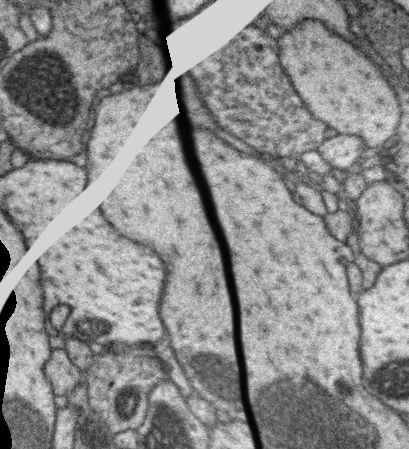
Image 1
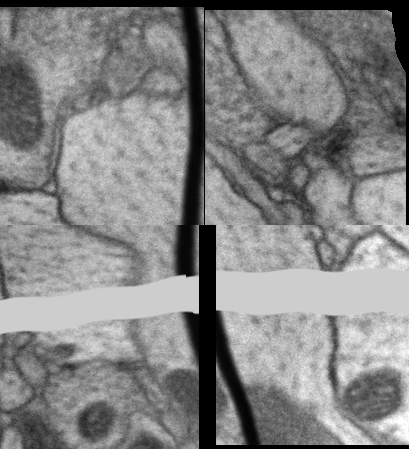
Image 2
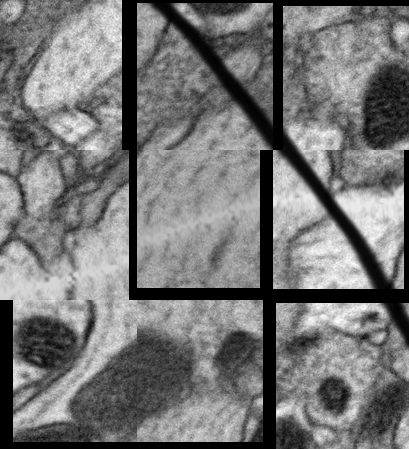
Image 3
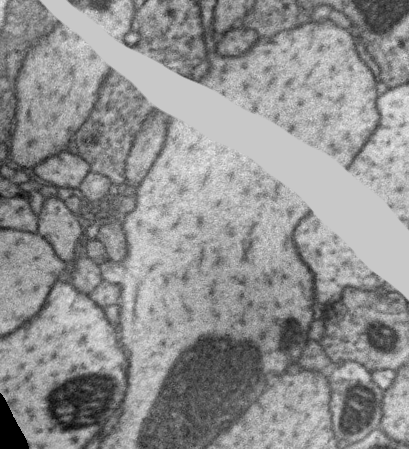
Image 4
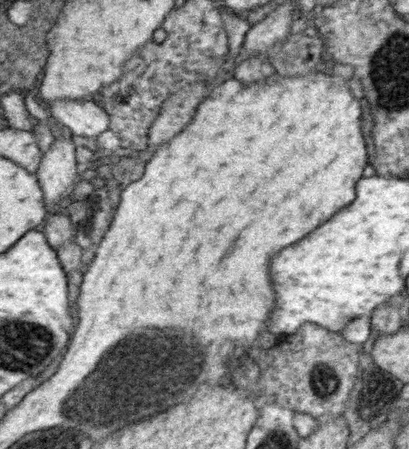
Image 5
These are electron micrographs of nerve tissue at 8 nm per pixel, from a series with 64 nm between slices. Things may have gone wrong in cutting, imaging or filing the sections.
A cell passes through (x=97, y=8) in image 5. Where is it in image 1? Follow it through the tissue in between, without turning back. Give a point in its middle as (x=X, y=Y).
(x=341, y=87)

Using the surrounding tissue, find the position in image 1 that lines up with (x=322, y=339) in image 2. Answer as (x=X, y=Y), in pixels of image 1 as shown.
(x=349, y=322)

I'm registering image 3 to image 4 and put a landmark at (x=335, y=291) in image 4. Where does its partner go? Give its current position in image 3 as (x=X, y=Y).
(x=311, y=327)

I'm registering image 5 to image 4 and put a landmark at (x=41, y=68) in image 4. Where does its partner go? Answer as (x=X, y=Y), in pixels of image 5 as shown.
(x=84, y=23)

